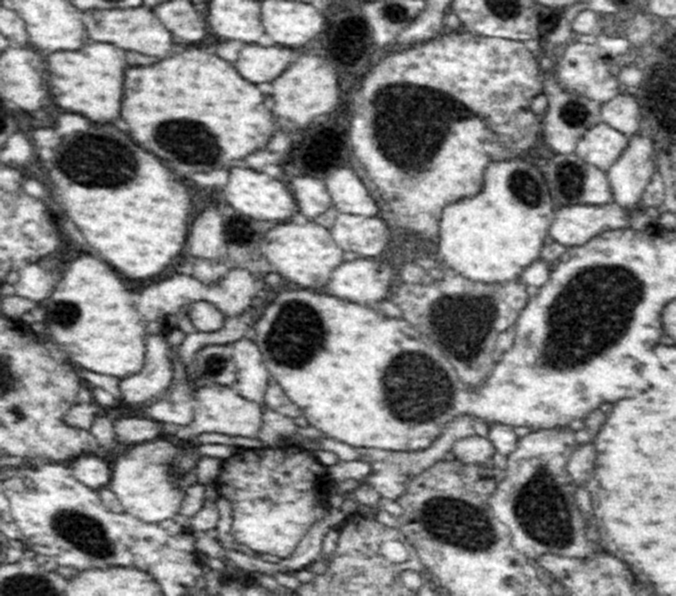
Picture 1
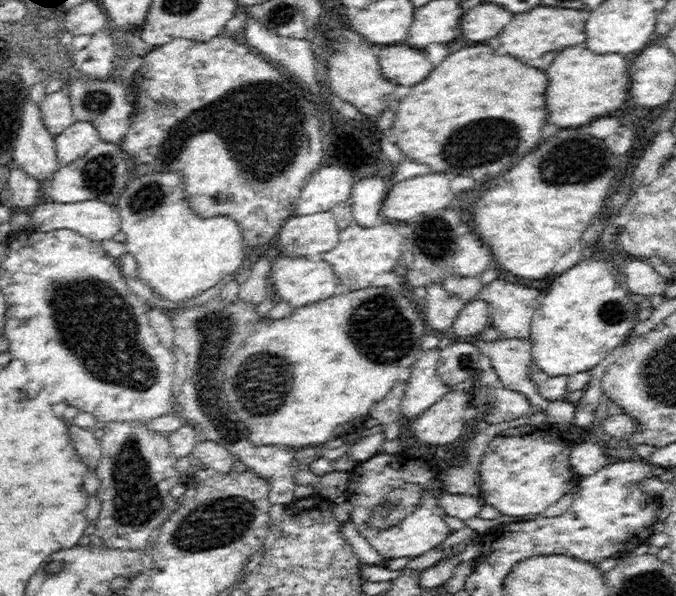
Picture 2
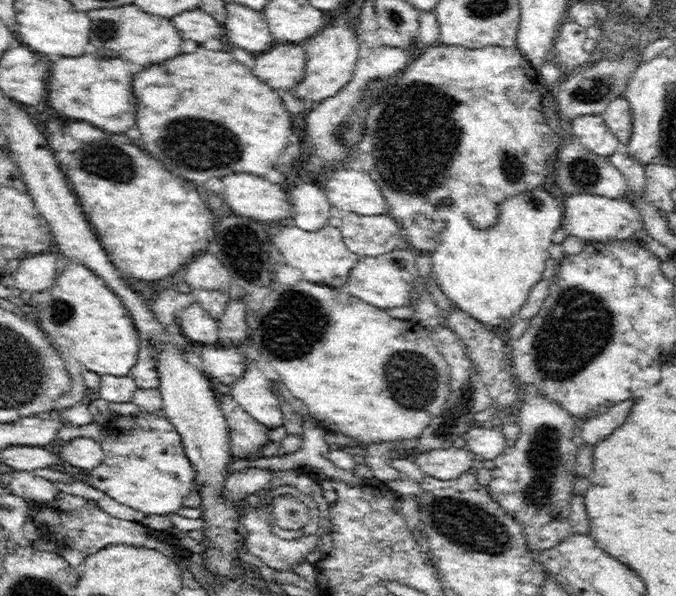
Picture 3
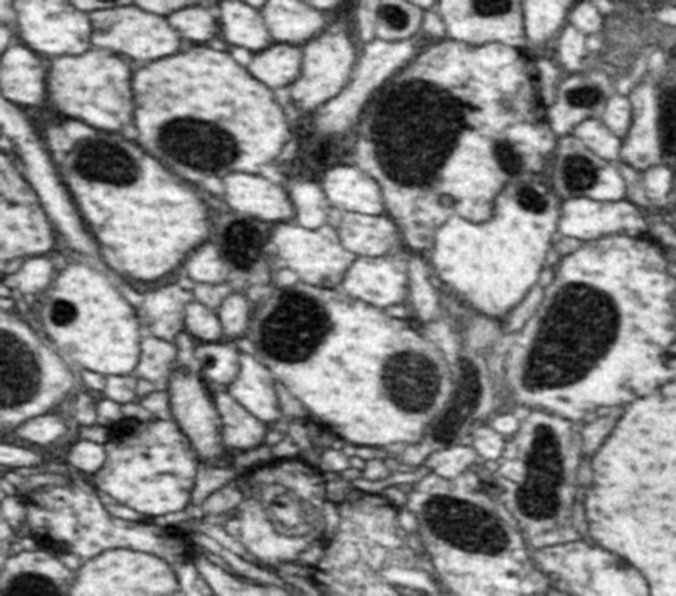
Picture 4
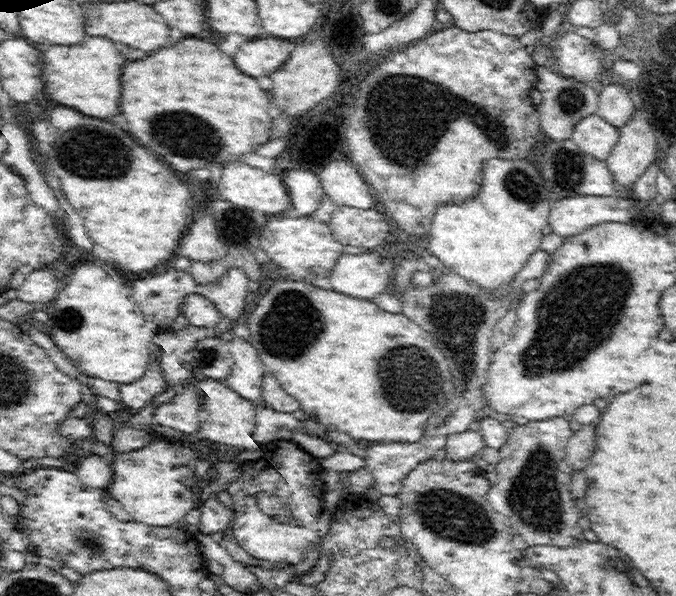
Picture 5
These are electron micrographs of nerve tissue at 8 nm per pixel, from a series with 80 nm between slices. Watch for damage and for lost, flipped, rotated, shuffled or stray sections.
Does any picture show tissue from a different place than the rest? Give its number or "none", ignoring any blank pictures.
none

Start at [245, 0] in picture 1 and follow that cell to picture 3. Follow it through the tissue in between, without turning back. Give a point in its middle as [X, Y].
[247, 28]

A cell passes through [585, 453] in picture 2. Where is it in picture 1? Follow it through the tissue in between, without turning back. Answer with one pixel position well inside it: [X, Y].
[93, 471]

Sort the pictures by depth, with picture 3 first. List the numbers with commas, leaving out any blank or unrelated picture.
3, 4, 2, 5, 1

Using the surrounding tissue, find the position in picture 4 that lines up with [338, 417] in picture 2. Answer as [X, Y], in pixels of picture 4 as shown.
[337, 417]

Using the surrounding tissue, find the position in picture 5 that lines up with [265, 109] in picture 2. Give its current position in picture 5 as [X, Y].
[405, 102]

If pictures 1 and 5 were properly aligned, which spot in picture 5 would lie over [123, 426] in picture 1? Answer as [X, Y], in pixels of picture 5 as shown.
[128, 433]

